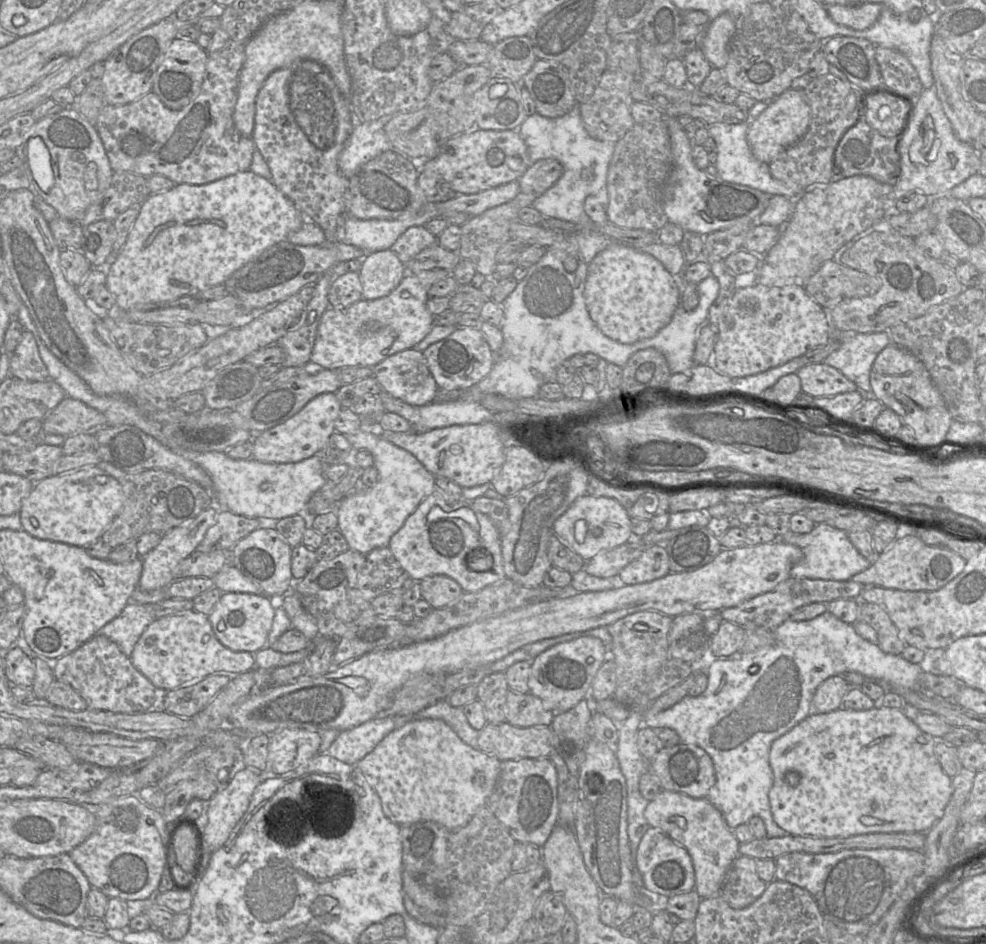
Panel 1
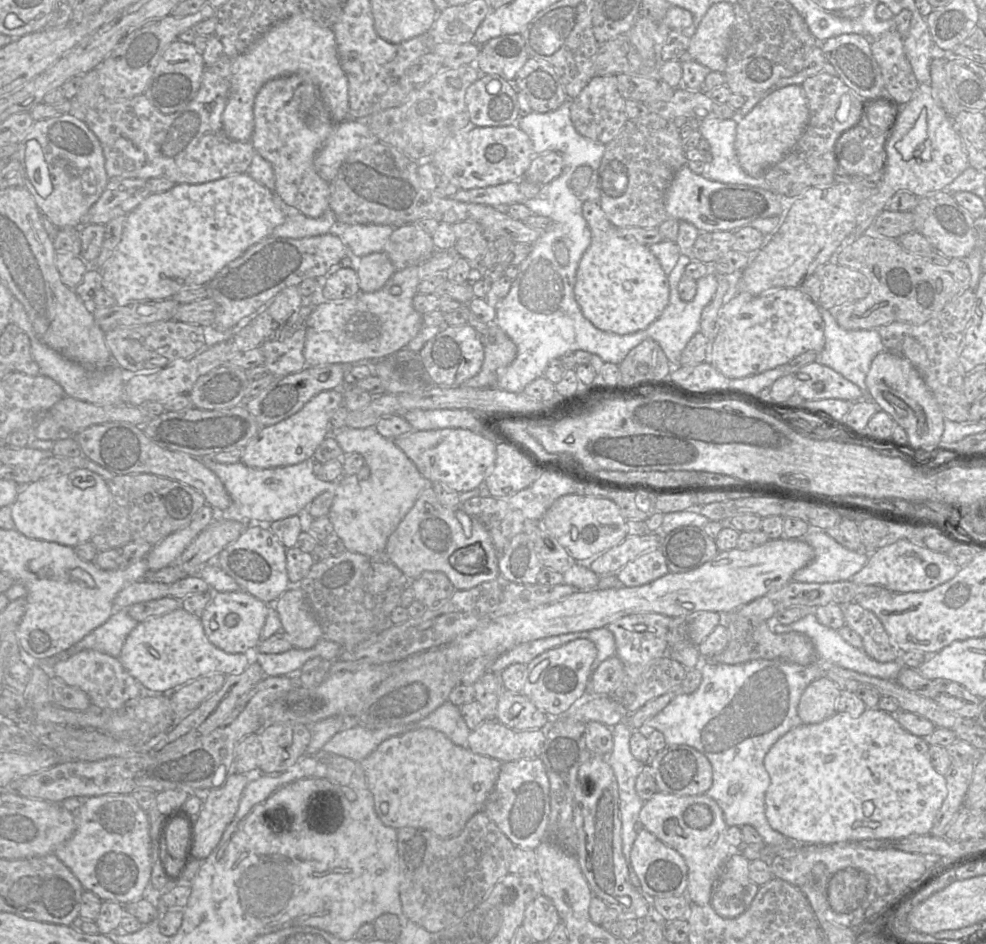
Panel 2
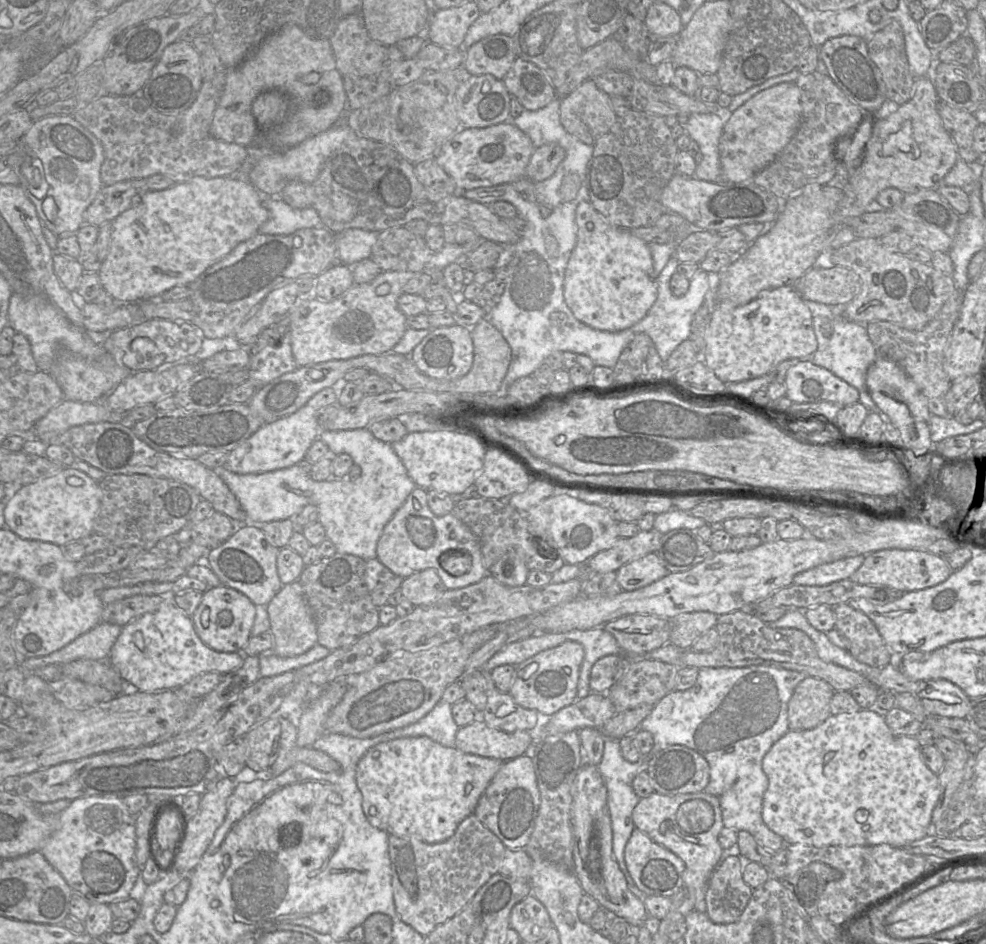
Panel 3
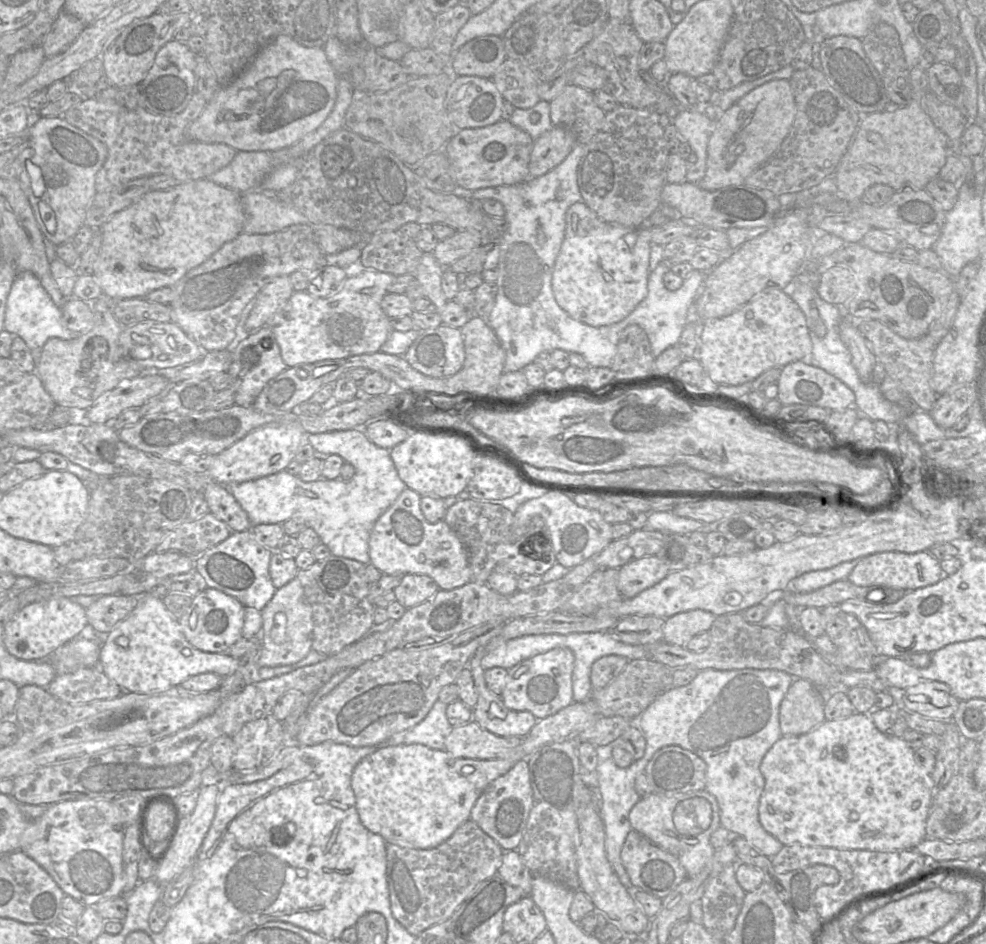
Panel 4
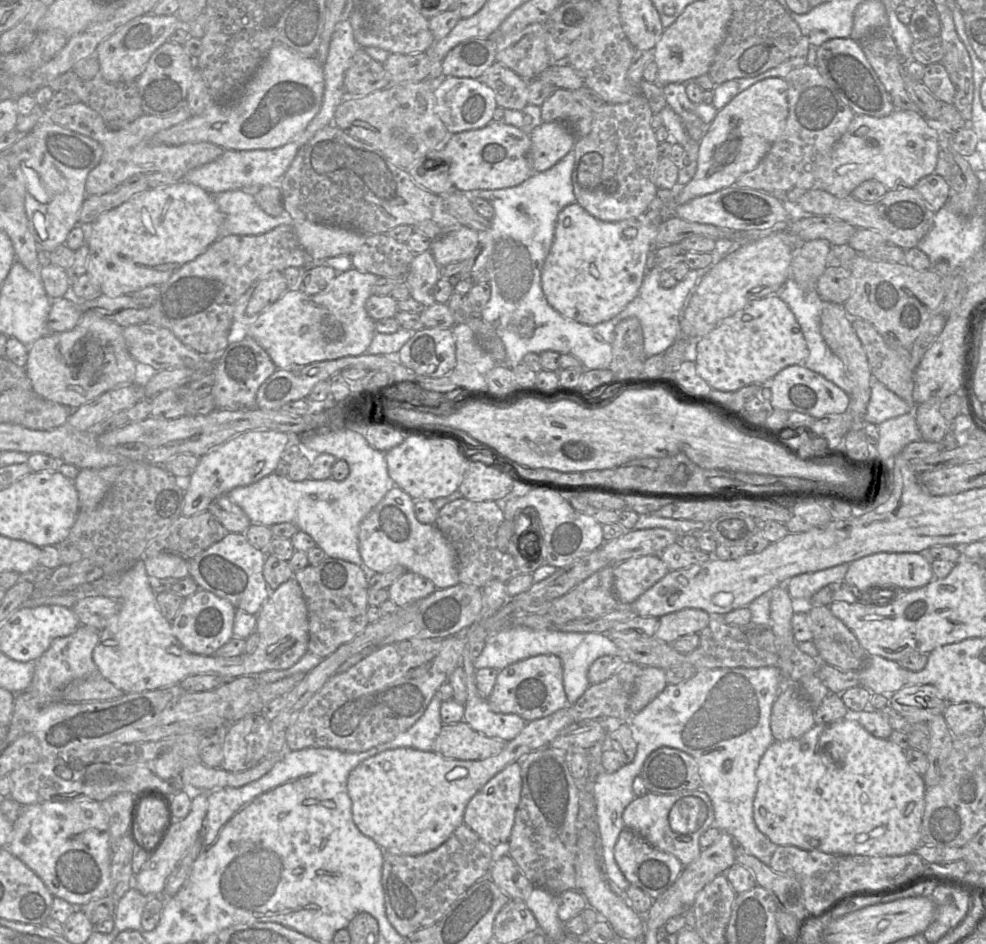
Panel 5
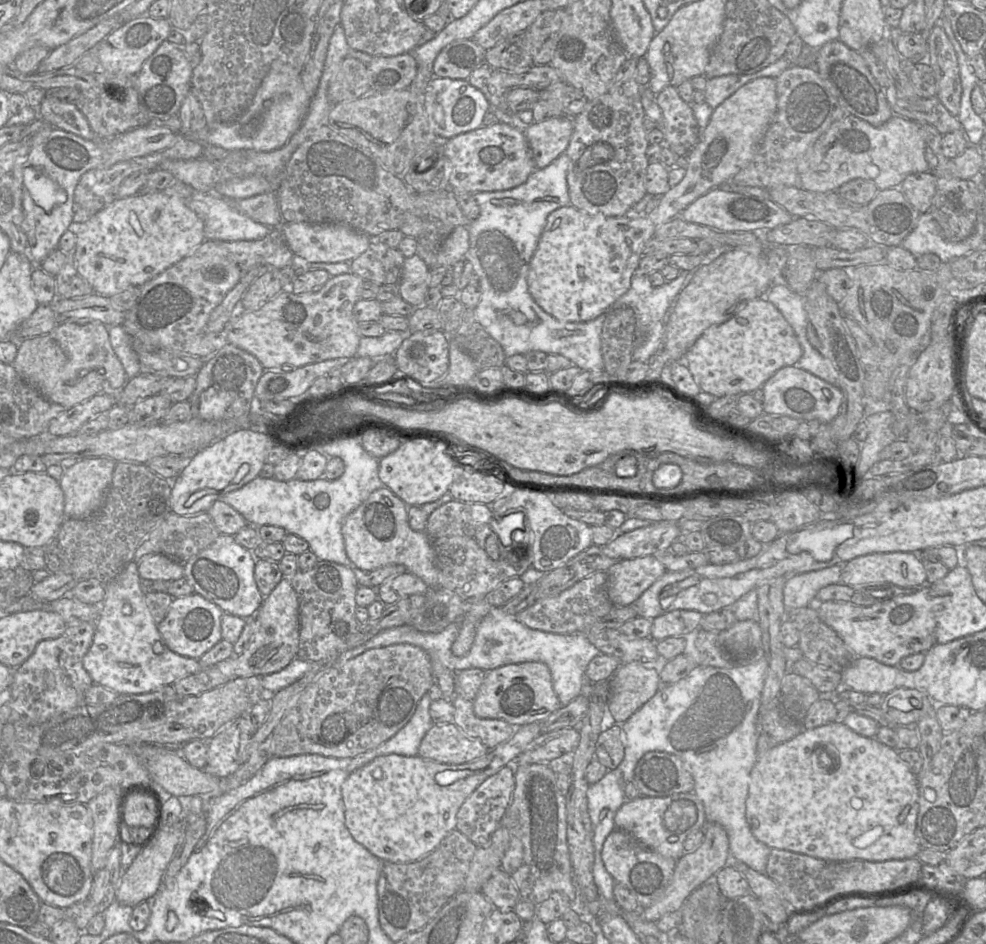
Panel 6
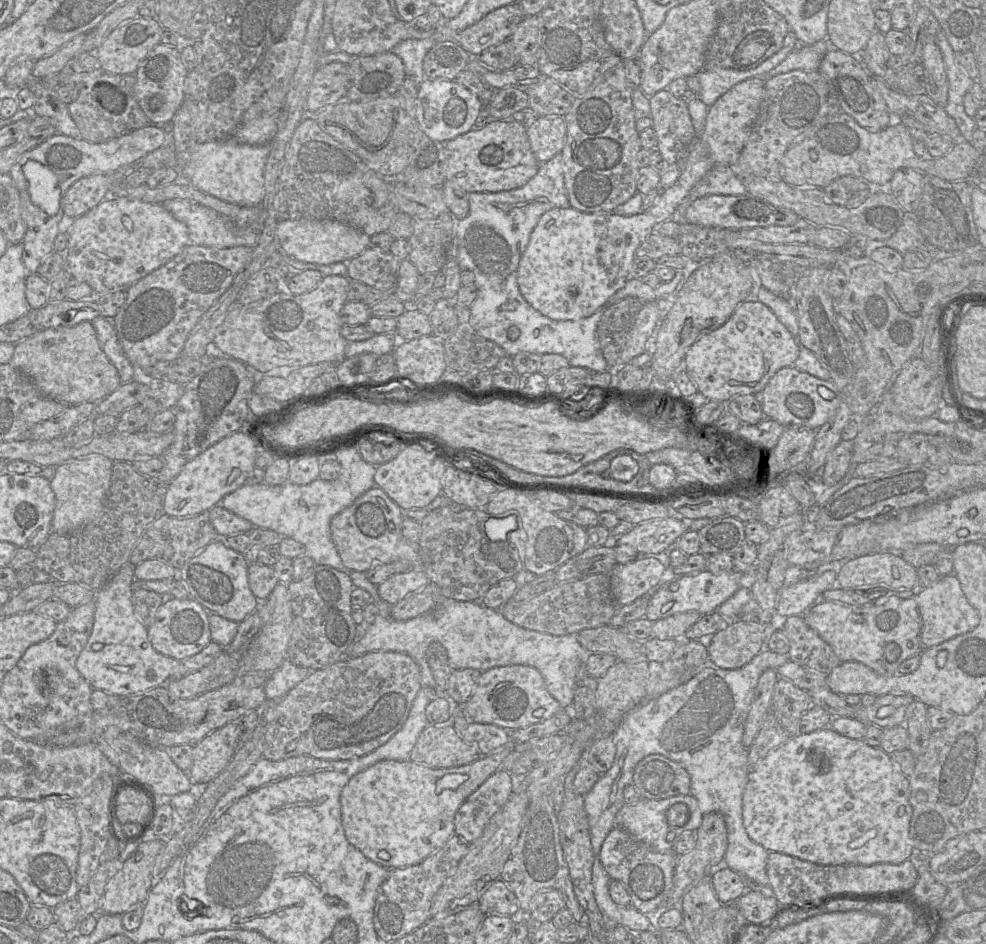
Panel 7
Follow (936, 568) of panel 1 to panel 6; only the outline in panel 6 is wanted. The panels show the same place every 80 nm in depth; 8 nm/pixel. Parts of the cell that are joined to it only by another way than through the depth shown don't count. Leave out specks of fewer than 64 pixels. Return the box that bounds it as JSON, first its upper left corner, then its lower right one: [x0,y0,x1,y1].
[840,553,927,588]

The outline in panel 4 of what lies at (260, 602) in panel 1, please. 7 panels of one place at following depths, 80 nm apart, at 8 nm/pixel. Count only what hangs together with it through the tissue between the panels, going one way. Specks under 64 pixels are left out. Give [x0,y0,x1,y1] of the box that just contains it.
[178,588,245,653]

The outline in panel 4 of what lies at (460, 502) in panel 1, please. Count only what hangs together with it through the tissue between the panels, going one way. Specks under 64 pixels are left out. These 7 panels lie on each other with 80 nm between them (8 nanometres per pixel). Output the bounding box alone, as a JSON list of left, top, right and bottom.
[368,487,473,591]

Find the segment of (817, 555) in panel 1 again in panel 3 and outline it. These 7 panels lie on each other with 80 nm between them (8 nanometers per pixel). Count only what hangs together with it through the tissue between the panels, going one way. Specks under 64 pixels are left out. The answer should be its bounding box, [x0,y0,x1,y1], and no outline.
[793,555,866,586]

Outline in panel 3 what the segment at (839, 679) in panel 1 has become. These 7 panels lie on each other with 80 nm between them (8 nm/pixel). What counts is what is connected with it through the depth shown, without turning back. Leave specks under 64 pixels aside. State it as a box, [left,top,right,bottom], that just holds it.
[788,677,834,730]

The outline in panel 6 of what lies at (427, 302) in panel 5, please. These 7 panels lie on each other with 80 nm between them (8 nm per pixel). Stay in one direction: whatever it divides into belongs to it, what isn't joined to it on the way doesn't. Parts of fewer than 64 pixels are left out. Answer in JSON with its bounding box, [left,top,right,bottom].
[399,254,431,307]

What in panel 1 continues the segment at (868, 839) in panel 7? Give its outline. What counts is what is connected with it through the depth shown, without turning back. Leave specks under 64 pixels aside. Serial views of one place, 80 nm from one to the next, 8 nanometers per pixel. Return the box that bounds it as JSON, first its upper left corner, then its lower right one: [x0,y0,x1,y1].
[769,706,953,838]

